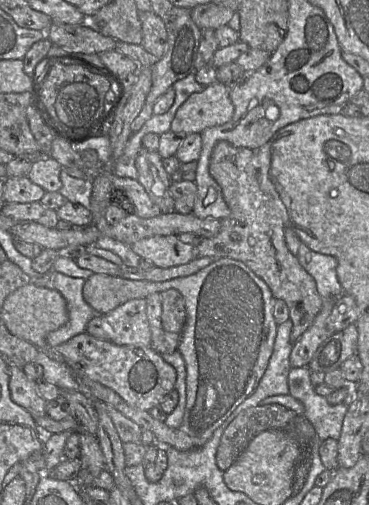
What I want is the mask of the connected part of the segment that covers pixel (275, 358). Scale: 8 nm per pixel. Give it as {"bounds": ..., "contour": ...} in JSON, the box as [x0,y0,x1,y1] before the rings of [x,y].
{"bounds":[232,319,293,417],"contour":[[[291,319],[277,327],[274,350],[258,387],[251,396],[232,412],[232,417],[246,407],[248,409],[257,406],[266,397],[289,394],[288,375],[291,369],[289,358],[293,347],[290,341],[292,327]]]}

